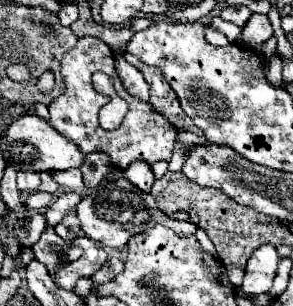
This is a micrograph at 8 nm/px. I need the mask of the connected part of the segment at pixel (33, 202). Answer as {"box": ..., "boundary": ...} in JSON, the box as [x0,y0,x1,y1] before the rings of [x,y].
{"box":[26,192,52,210],"boundary":[[[36,192],[36,194],[32,194],[28,198],[26,206],[32,208],[32,210],[40,210],[40,208],[50,206],[50,202],[52,202],[52,194],[48,194],[48,192]]]}

